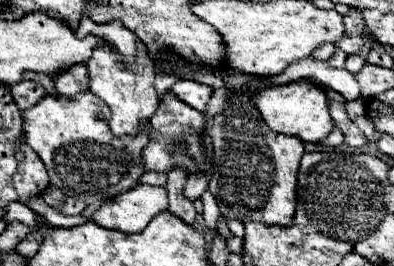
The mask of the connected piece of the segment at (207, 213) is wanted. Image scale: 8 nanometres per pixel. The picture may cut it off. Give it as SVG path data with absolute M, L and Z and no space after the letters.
M205 192L201 196L201 202L203 202L203 220L205 220L205 226L211 228L211 230L217 230L217 220L221 218L221 212L219 212L219 206L215 202L215 196L211 192Z

